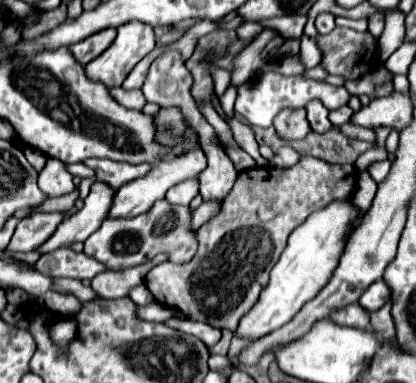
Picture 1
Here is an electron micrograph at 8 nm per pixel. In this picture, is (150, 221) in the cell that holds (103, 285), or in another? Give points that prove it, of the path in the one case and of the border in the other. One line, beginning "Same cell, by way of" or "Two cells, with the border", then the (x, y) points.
Two cells, with the border (108, 269), (119, 271), (140, 266), (153, 260), (159, 254), (167, 254), (169, 261)

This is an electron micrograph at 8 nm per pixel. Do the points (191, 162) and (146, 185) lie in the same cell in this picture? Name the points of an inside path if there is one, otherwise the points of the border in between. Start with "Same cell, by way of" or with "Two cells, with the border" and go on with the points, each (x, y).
Same cell, by way of (168, 177)

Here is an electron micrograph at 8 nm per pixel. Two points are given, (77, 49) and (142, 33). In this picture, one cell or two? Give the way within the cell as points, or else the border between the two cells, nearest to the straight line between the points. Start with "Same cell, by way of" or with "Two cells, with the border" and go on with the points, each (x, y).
Two cells, with the border (84, 67), (91, 60), (94, 60), (97, 56), (103, 54), (105, 50), (109, 49), (109, 46), (117, 37), (117, 27)

